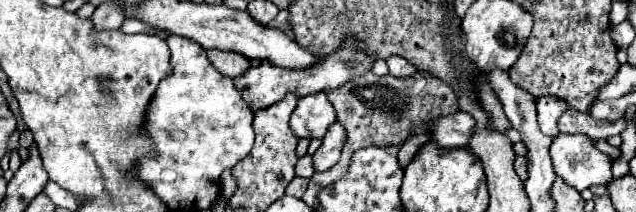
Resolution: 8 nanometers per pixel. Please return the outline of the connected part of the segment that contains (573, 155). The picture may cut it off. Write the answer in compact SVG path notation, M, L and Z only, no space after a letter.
M559 134L549 146L549 154L555 174L579 192L613 180L609 156L593 148L583 134Z

